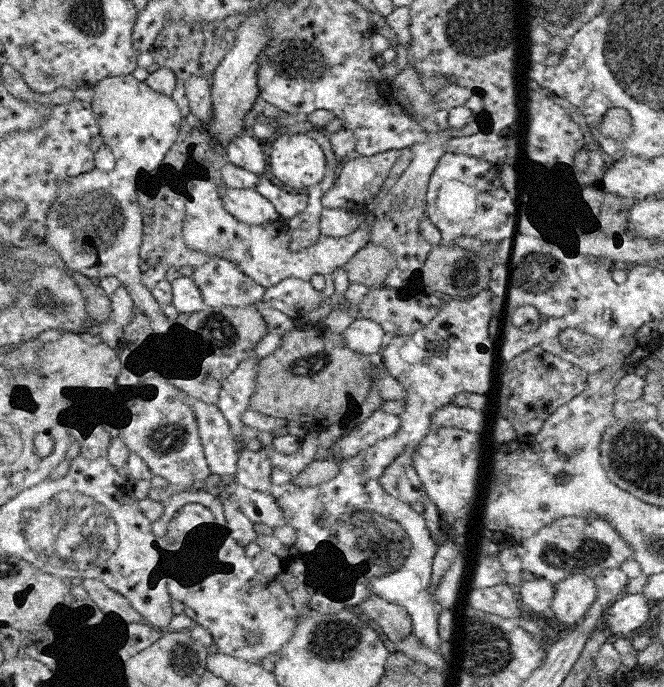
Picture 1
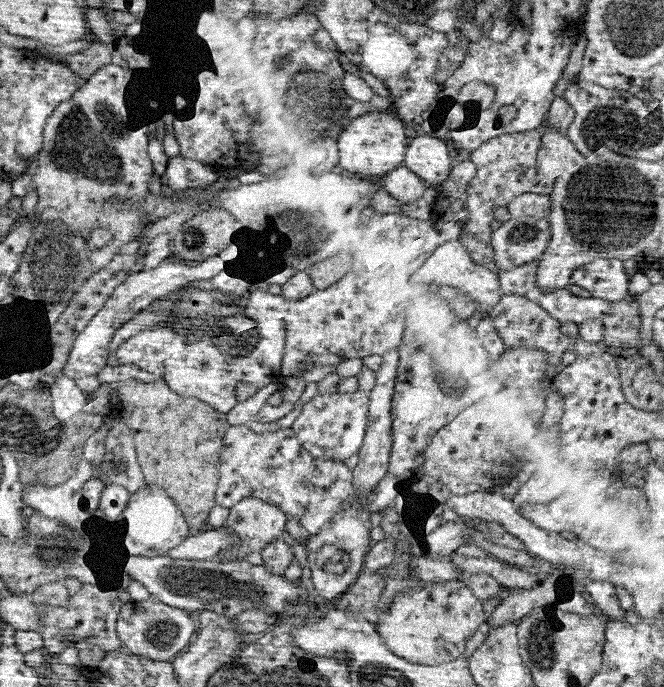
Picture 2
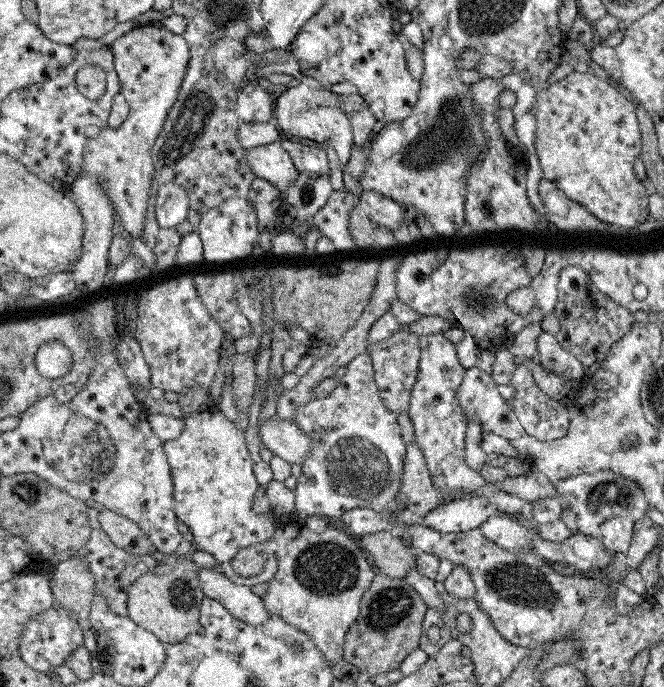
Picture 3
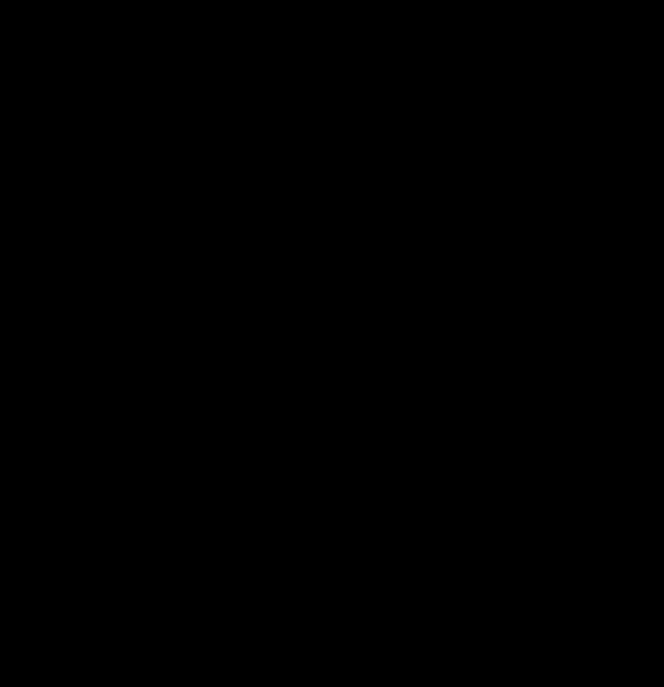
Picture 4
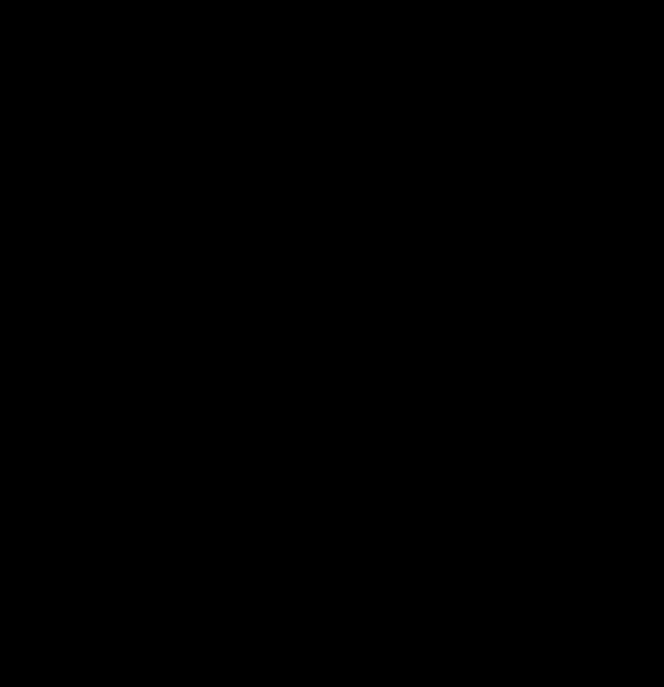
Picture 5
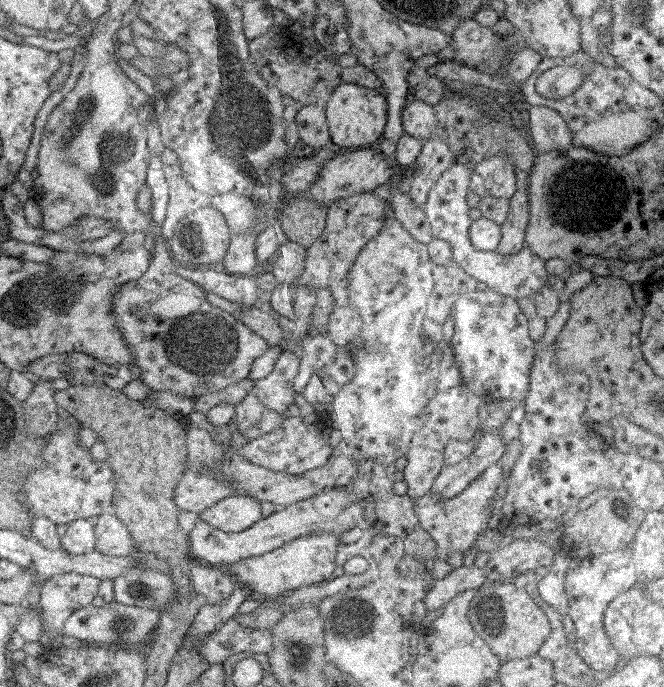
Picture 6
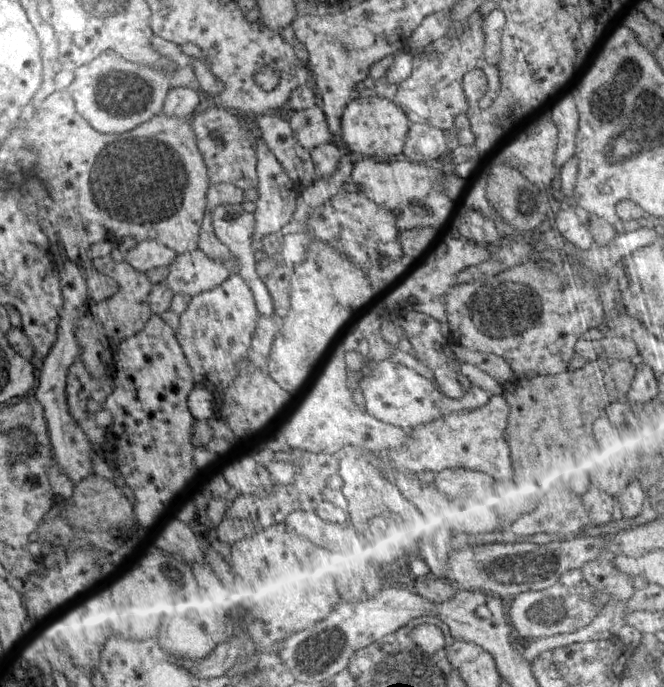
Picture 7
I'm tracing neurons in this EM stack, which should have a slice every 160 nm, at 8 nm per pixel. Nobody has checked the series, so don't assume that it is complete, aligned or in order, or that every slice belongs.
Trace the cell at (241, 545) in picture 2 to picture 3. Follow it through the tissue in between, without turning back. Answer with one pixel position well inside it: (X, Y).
(438, 429)

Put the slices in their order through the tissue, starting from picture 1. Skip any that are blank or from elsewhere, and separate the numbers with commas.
1, 3, 6, 7, 2

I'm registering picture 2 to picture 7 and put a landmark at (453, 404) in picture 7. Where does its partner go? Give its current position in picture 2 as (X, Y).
(273, 432)

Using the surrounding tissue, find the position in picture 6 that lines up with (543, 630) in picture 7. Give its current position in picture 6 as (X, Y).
(130, 652)

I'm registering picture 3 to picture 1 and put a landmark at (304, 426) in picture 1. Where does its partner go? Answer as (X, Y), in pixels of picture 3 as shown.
(306, 345)

